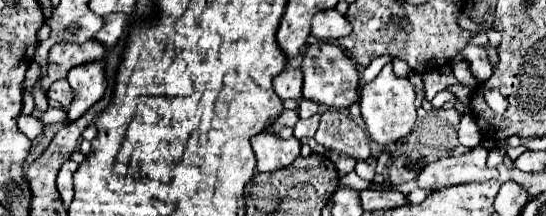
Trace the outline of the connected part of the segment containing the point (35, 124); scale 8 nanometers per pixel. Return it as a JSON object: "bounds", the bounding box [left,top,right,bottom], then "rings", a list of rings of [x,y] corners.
{"bounds":[17,114,43,140],"rings":[[[20,114],[17,119],[19,130],[24,133],[30,140],[34,140],[43,130],[43,123],[40,119],[30,115]]]}

